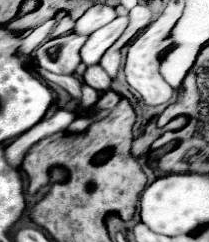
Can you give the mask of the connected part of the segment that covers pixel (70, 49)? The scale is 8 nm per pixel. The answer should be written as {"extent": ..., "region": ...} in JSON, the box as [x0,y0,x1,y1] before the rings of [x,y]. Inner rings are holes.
{"extent":[35,32,85,74],"region":[[[75,32],[53,38],[35,50],[37,64],[55,74],[73,74],[81,62],[79,50],[85,40],[85,36],[79,36]]]}

